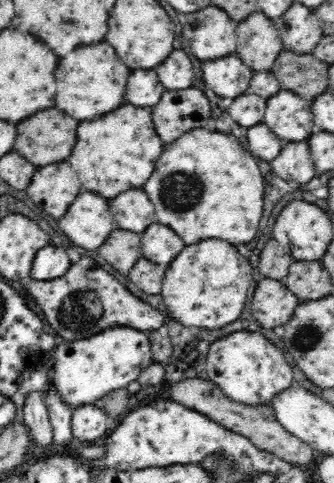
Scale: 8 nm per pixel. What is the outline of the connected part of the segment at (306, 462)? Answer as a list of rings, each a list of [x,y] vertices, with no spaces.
[[[186,379],[174,384],[164,386],[168,393],[168,399],[178,402],[189,409],[207,416],[212,421],[226,427],[226,429],[250,439],[256,448],[271,452],[286,462],[307,467],[311,466],[315,458],[315,450],[294,435],[288,433],[274,415],[274,409],[264,404],[242,404],[228,398],[224,391],[210,380]]]

